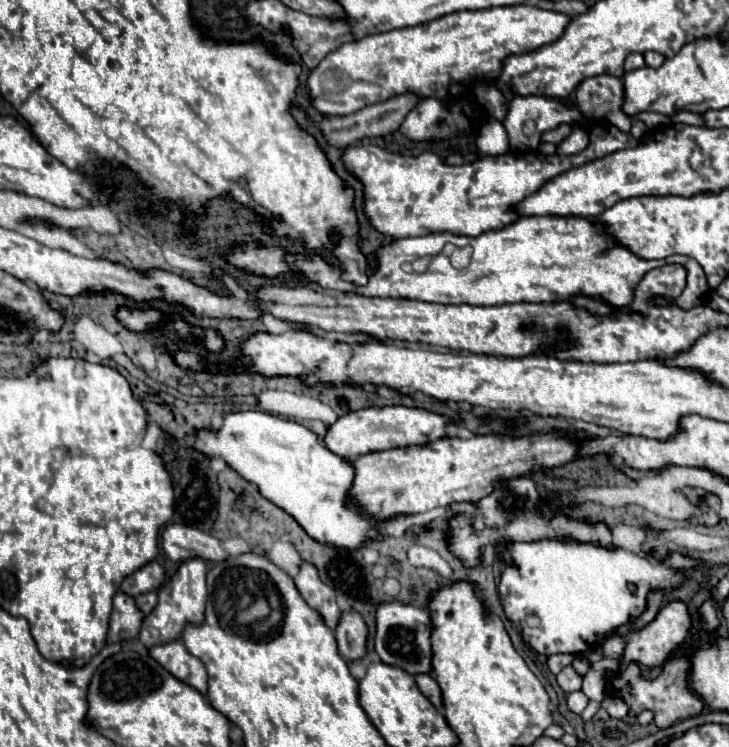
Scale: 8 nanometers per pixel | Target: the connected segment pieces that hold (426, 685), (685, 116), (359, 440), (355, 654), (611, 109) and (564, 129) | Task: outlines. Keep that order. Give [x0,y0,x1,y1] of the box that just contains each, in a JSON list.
[[416,674,444,712],[670,110,704,126],[322,406,450,458],[334,610,368,660],[578,74,630,132],[542,124,570,144]]

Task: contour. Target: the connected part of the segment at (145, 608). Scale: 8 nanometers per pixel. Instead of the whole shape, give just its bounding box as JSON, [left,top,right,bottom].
[136,592,156,614]

